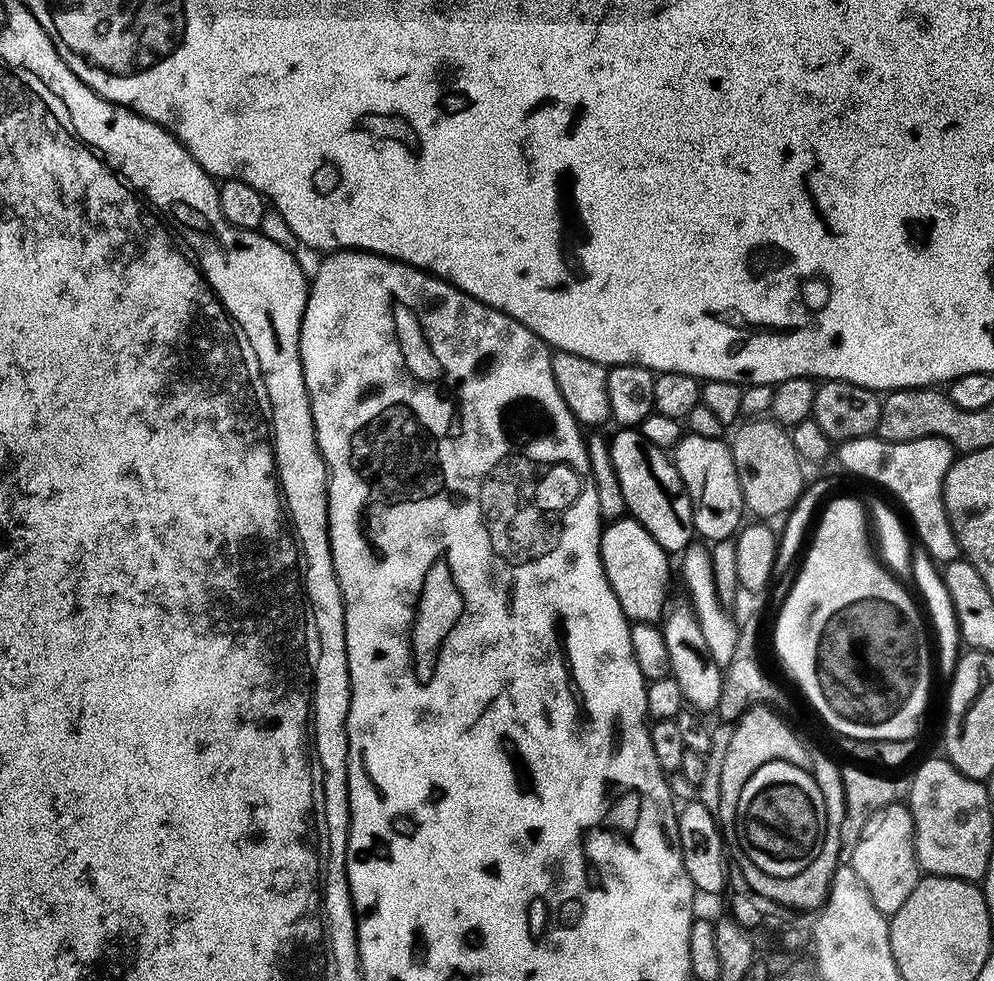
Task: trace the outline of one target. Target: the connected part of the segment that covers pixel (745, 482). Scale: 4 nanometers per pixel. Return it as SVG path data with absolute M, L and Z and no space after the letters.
M771 419L752 420L740 428L736 441L731 441L734 466L738 470L738 482L742 490L744 507L753 517L780 516L795 507L806 488L805 469L792 445L792 437L785 429L777 426Z

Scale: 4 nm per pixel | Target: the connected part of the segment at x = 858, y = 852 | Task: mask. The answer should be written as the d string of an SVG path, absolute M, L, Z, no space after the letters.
M907 803L891 804L868 823L858 846L854 846L850 866L879 912L894 913L910 898L910 890L920 881L922 869L916 863L916 827L912 825L912 809Z

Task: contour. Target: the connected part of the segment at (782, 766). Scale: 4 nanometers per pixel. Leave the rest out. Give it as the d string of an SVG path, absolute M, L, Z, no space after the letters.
M770 760L758 766L750 775L749 781L742 788L738 801L734 836L740 839L744 847L747 863L757 864L766 874L786 878L798 874L803 865L807 864L816 854L820 840L824 837L826 810L822 790L812 777L807 767L791 764L784 760Z

